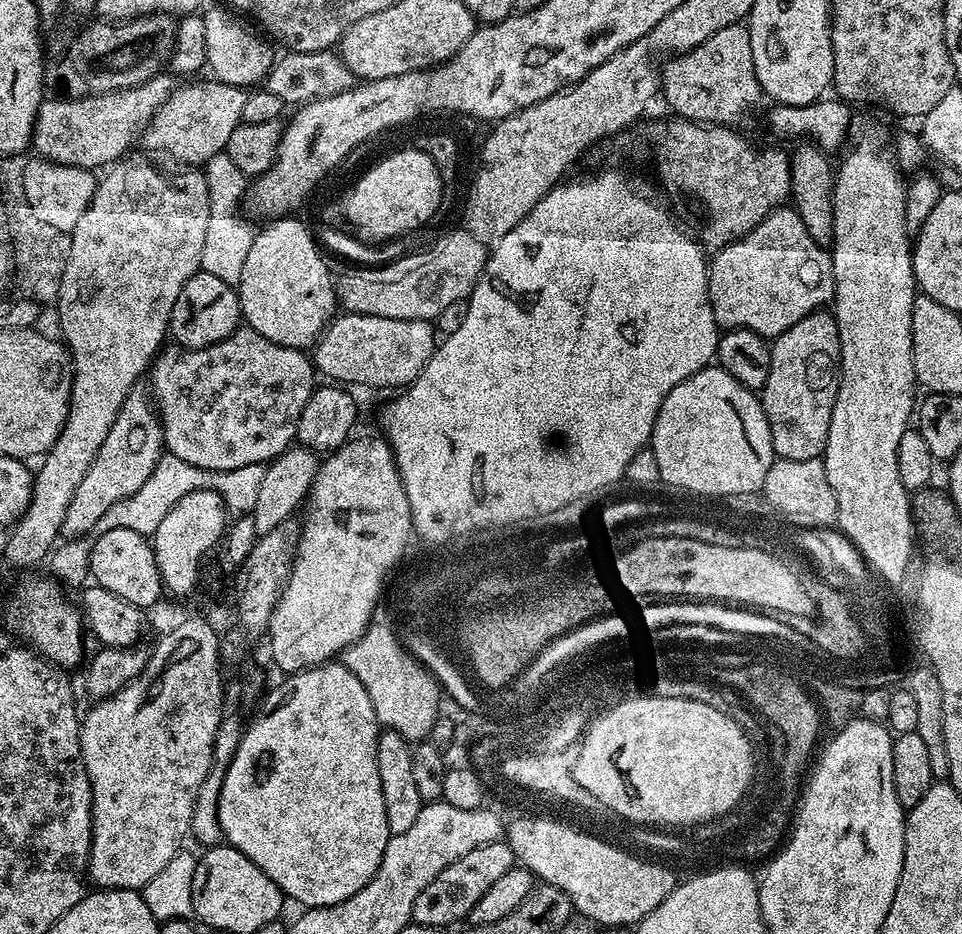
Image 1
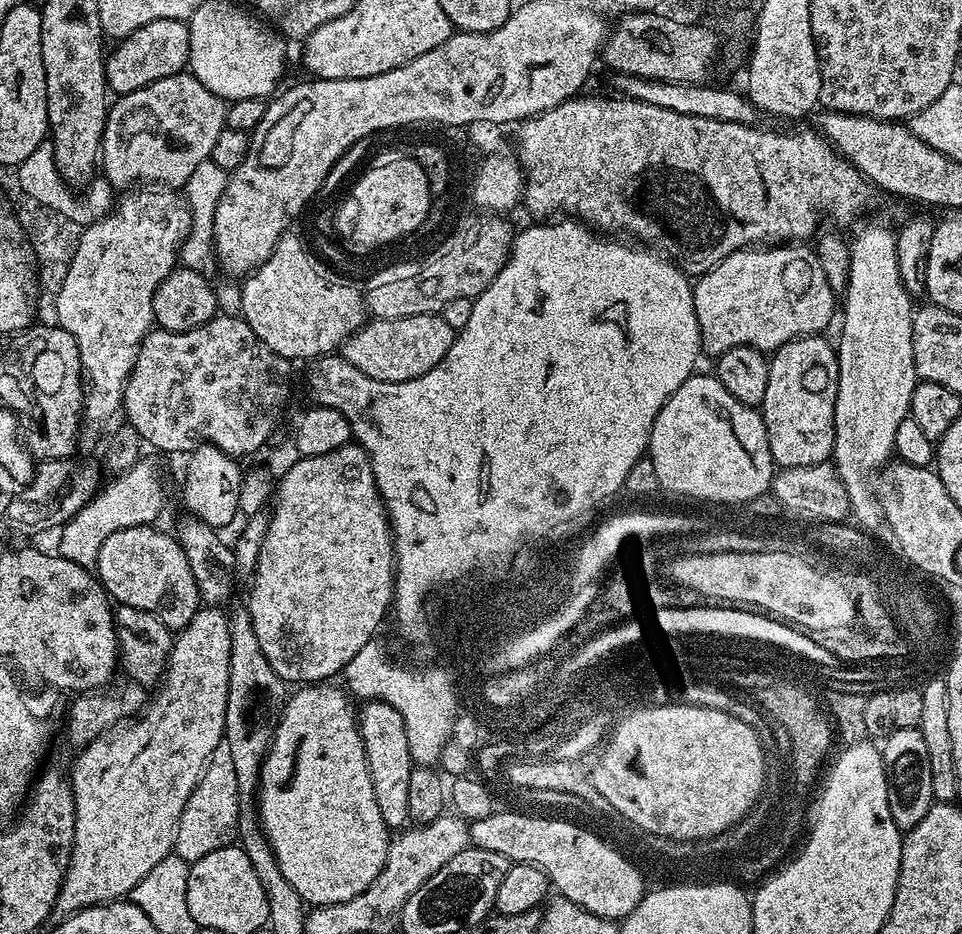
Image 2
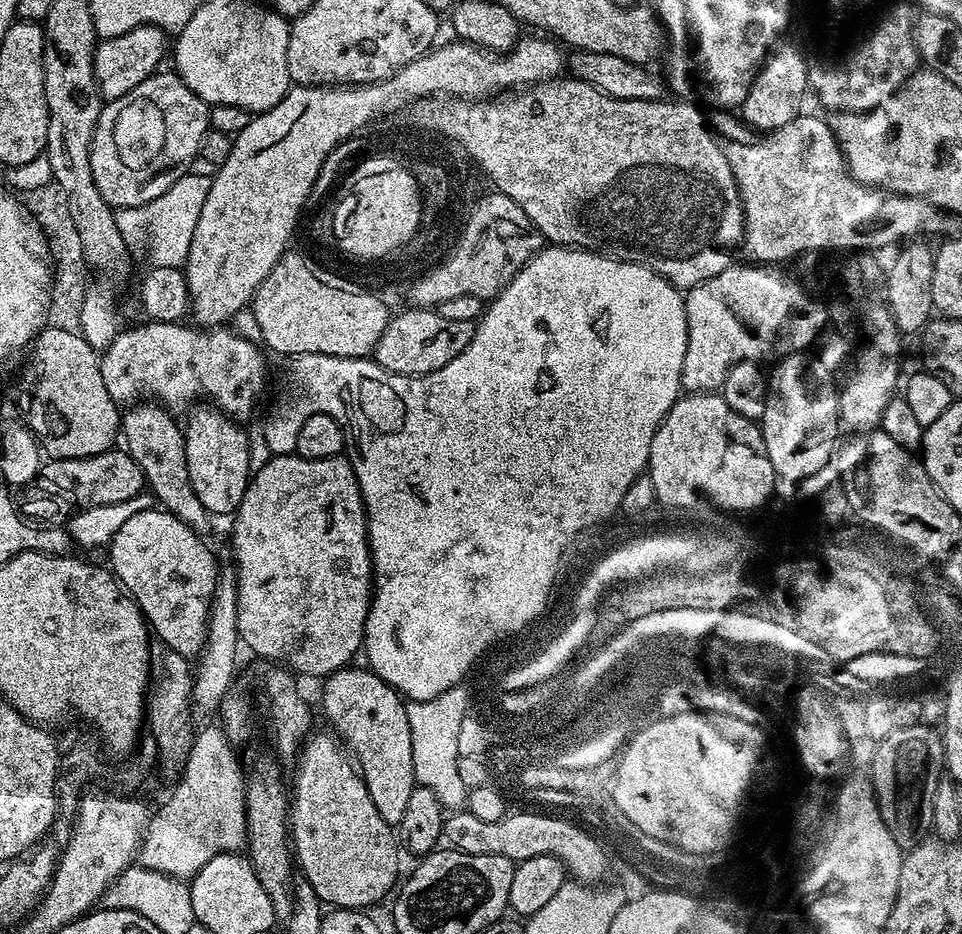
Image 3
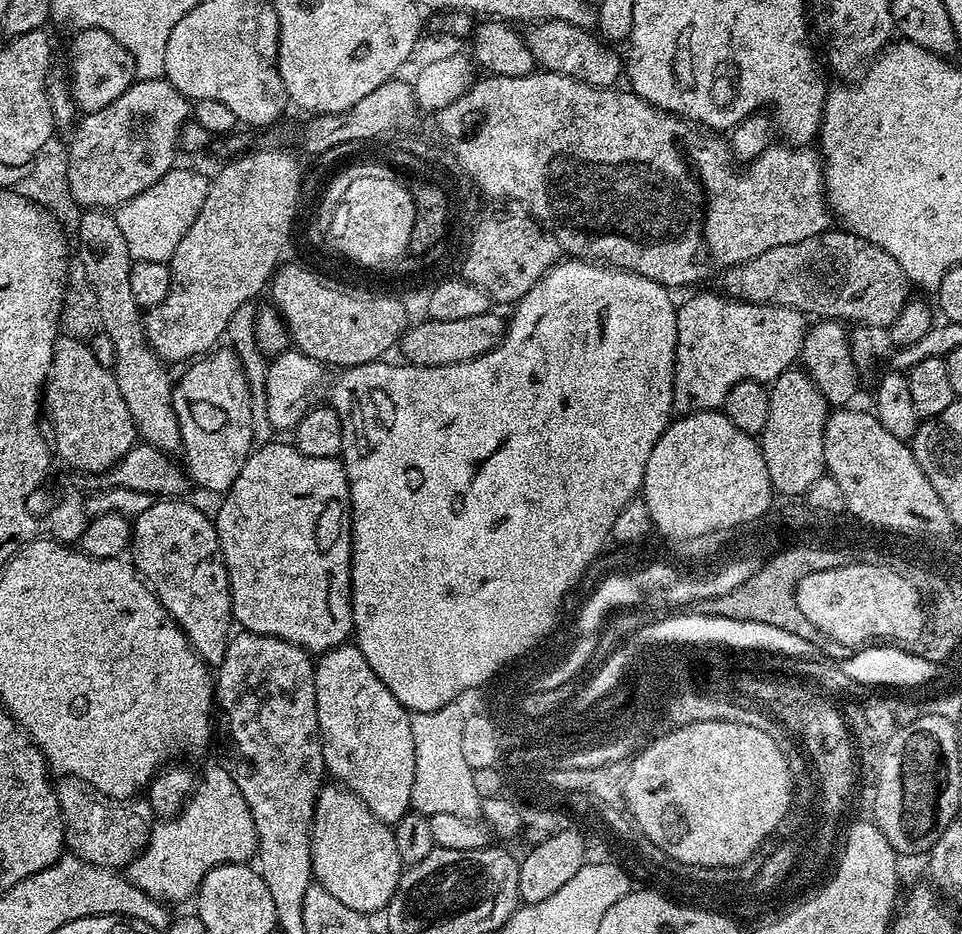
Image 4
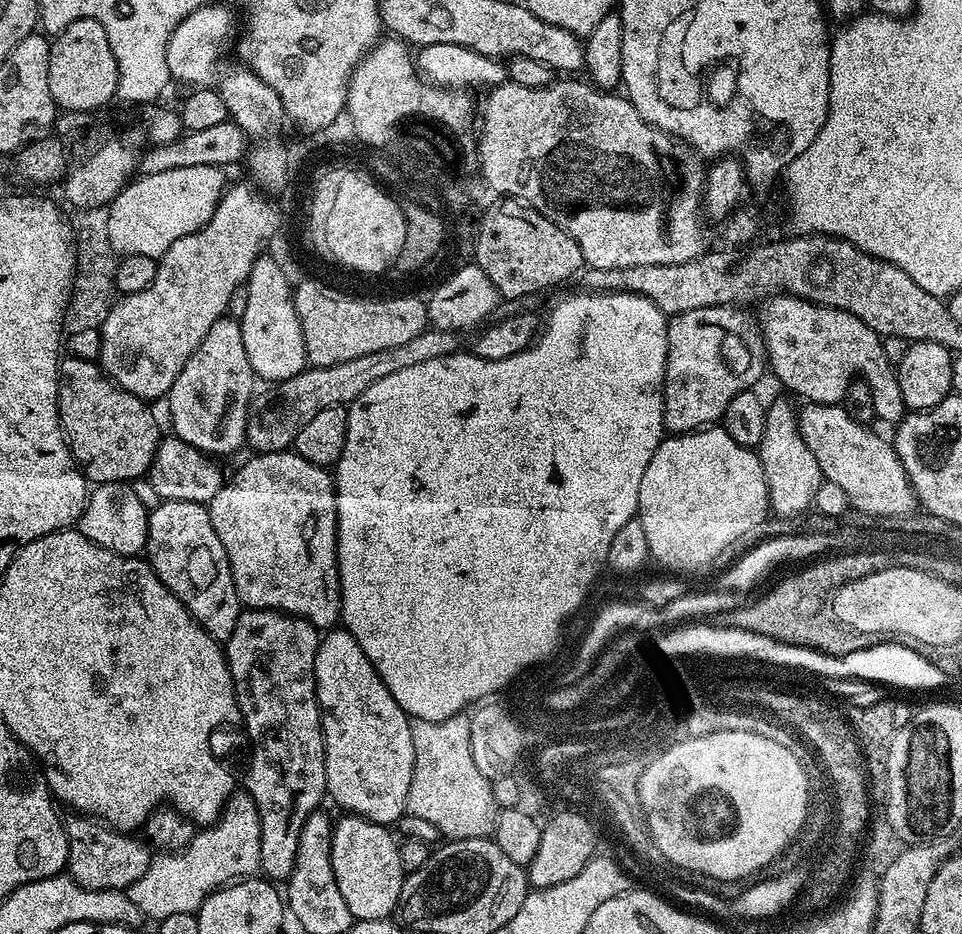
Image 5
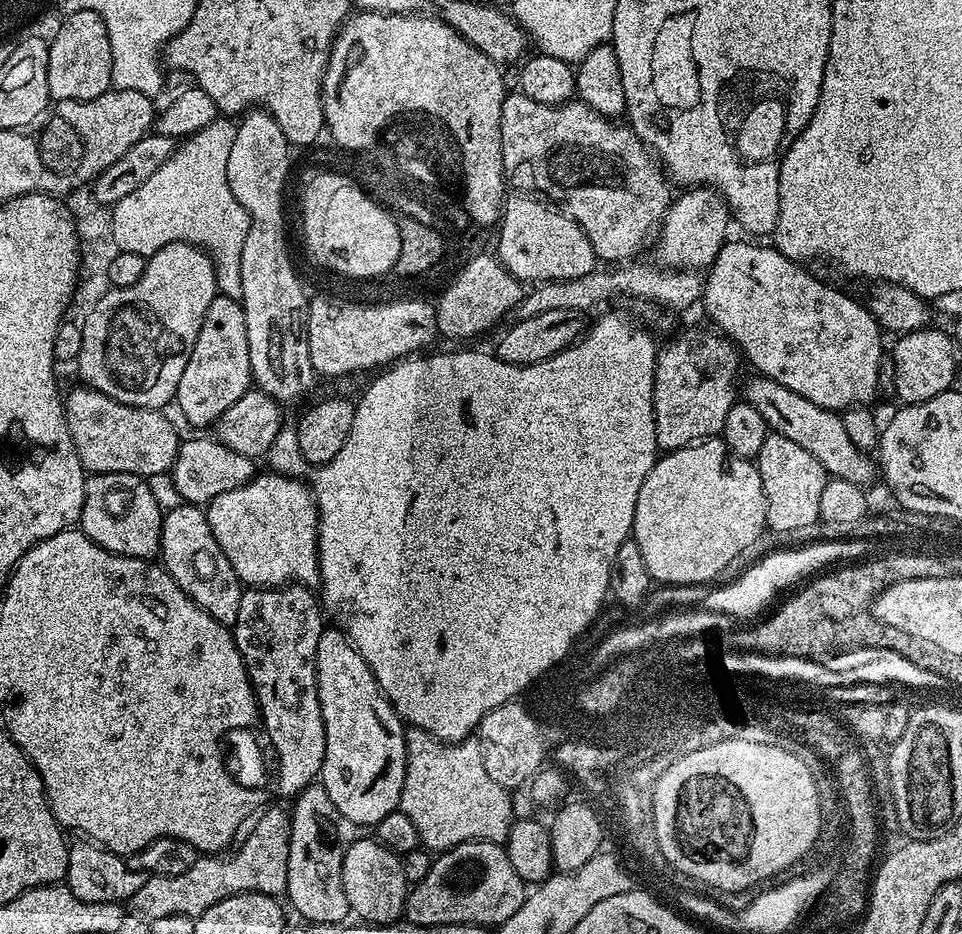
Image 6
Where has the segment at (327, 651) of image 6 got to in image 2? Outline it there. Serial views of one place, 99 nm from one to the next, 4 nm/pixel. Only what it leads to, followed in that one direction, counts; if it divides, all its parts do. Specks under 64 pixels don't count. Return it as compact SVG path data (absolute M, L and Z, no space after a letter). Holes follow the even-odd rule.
M369 700L359 709L358 727L366 750L366 762L370 770L370 778L374 782L374 798L378 798L378 810L382 810L382 818L388 823L389 829L403 829L409 823L410 806L407 801L410 774L414 767L410 754L410 742L406 742L406 722L402 722L402 714L398 714L398 710L394 710L394 706L381 700Z

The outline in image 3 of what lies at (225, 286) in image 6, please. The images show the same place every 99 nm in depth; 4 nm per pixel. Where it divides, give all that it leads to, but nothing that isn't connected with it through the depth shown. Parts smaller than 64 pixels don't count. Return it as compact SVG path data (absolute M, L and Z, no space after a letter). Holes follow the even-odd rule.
M193 170L186 176L179 177L172 189L166 190L154 202L137 208L121 208L116 212L118 234L126 242L129 253L144 252L148 248L148 264L153 268L170 266L183 269L190 252L190 238L194 238L194 226L198 226L198 214L206 203L206 194L210 194L212 176L199 176Z

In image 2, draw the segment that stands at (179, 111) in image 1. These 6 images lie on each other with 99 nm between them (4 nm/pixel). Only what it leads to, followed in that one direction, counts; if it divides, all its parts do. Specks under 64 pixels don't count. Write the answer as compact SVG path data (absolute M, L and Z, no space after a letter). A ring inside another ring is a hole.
M188 70L170 74L170 78L158 78L158 82L125 92L117 100L120 101L109 107L108 120L104 124L100 159L103 177L116 190L131 189L135 180L157 180L160 186L187 185L194 169L209 159L214 142L226 127L224 119L228 110L225 101L206 90L206 86L202 86L202 82L198 82L198 78Z

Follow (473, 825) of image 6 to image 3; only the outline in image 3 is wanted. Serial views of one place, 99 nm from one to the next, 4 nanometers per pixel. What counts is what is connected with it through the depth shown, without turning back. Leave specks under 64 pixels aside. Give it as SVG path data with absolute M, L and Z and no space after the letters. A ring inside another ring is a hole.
M457 686L429 700L413 700L407 705L407 710L417 785L432 790L445 809L459 809L468 798L468 788L462 784L461 775L458 774L458 762L462 755L460 734L463 720L470 712L467 690L464 686Z

